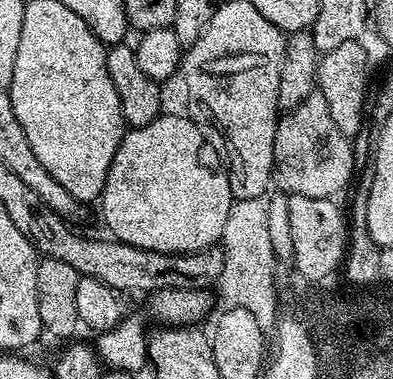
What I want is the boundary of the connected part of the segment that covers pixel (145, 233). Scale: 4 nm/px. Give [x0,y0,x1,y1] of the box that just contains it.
[101,114,233,254]

